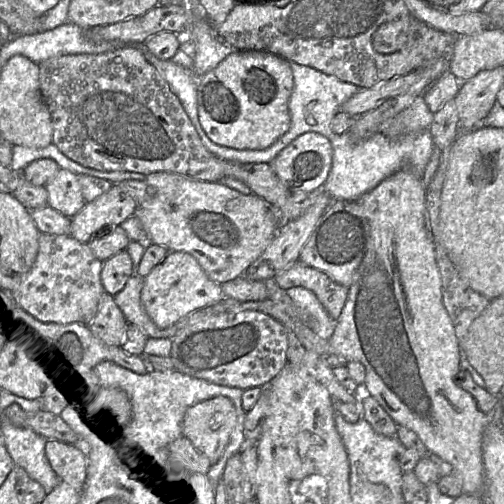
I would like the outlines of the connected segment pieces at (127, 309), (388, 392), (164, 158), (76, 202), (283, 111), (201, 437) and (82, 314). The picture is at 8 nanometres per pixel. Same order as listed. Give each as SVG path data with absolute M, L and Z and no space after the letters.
M133 274L124 288L113 299L130 325L137 326L148 338L172 339L181 329L184 321L180 321L168 328L157 327L146 313L141 302L141 291L144 278Z
M401 169L359 197L356 203L362 208L370 227L367 251L354 274L346 303L328 340L320 338L298 317L288 315L271 299L238 301L223 298L220 304L227 311L263 312L291 329L306 349L320 355L335 354L347 362L362 363L366 370L362 391L374 397L396 424L413 431L429 454L452 465L452 474L461 481L462 494L483 495L482 438L490 424L490 415L480 411L474 397L455 383L455 376L460 370L460 343L443 304L441 275L435 242L429 230L423 181L410 170Z
M119 46L116 49L100 54L75 54L57 56L38 64L39 85L42 99L46 104L52 122L52 143L58 150L72 161L83 167L104 172L135 172L145 176L155 172L169 172L185 176L190 179L208 182L220 182L223 178L234 178L243 182L251 193L262 198L269 206L278 209L283 206L290 191L283 185L269 163L240 163L228 161L213 155L203 145L196 129L188 118L178 97L171 91L168 83L157 70L145 59L143 54L134 46Z
M60 168L44 187L48 194L47 204L65 217L74 217L86 204L78 176L68 170Z
M233 51L217 67L197 80L197 111L207 136L217 145L238 150L263 150L290 126L288 101L294 87L288 60L268 52Z
M219 396L190 406L183 417L182 432L212 465L221 458L235 425L232 401Z
M41 233L39 249L32 268L16 282L10 296L16 306L21 307L40 321L56 324L90 325L94 319L99 301L104 294L100 274L103 262L98 260L87 244L80 243L69 235Z

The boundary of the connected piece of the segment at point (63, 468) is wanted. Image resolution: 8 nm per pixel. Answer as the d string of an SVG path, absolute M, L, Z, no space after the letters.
M47 439L45 455L59 479L82 494L86 480L86 457L83 452L74 445Z

